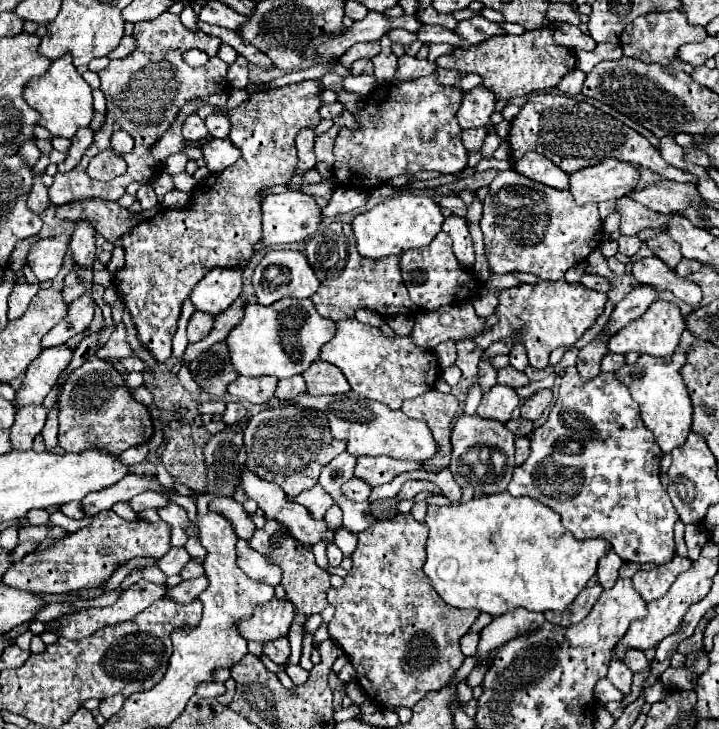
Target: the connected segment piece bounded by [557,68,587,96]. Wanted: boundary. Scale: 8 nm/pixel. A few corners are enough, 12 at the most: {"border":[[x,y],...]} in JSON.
{"border":[[577,68],[559,82],[561,92],[577,96],[587,74]]}

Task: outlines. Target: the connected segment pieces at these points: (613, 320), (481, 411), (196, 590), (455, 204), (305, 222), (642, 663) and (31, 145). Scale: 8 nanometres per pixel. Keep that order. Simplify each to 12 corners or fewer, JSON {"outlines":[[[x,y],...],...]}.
{"outlines":[[[649,284],[635,286],[615,304],[609,334],[639,318],[655,300]],[[495,384],[477,414],[507,422],[519,406],[515,388]],[[207,578],[167,588],[167,598],[189,604],[207,588]],[[455,194],[439,196],[437,204],[455,216],[467,216],[467,206]],[[303,192],[261,200],[261,246],[315,234],[321,208]],[[627,648],[623,662],[629,670],[639,672],[649,660],[637,648]],[[33,138],[23,142],[19,154],[35,166],[41,152]]]}

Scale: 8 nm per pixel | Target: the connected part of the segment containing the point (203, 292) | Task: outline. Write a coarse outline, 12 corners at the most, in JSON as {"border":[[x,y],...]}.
{"border":[[215,268],[191,292],[197,310],[217,316],[241,294],[237,268]]}

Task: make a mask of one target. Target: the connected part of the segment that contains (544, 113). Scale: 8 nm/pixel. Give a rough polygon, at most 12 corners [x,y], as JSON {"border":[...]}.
{"border":[[533,94],[511,120],[511,162],[533,150],[567,174],[605,158],[699,182],[617,118]]}

